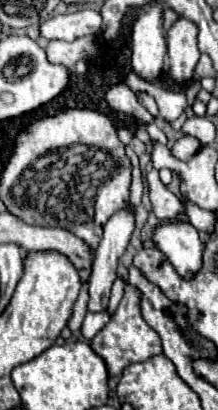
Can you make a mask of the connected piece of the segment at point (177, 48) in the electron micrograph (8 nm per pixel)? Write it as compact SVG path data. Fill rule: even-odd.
M184 16L168 30L168 56L170 56L170 76L182 84L188 82L194 74L194 66L200 58L200 50L196 44L198 26Z

